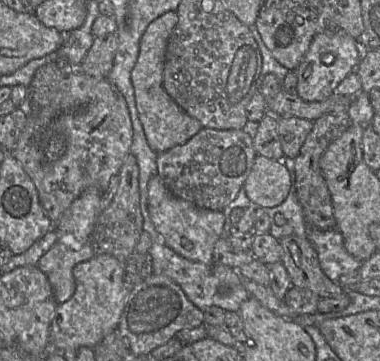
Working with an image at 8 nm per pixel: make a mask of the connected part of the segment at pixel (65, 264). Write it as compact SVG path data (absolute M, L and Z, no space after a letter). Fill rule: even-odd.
M58 234L59 241L43 255L37 267L47 276L58 304L68 301L74 294L76 283L73 268L90 260L96 255L96 248L92 243L87 243L79 250L70 247L66 235Z

